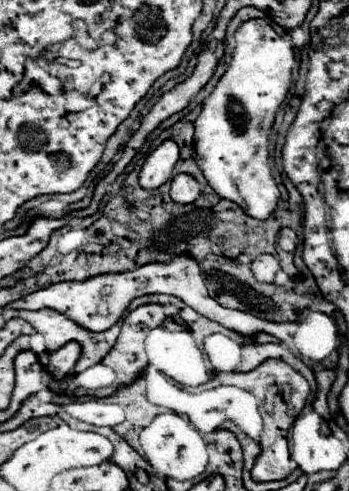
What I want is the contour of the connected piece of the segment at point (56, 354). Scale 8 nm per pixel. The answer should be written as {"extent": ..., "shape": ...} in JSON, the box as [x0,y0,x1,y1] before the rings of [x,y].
{"extent":[46,341,82,379],"shape":[[[68,341],[66,345],[62,345],[60,349],[56,349],[56,351],[50,353],[50,359],[48,359],[48,367],[46,369],[56,379],[62,379],[64,375],[74,373],[74,365],[76,365],[80,353],[82,353],[82,345],[78,341]]]}

